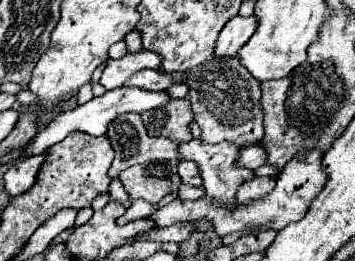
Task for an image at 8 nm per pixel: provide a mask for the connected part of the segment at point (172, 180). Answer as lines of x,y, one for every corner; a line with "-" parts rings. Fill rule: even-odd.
150,161
124,169
118,179
122,181
130,199
144,199
154,205
168,193
178,191
182,181
176,167
178,161

